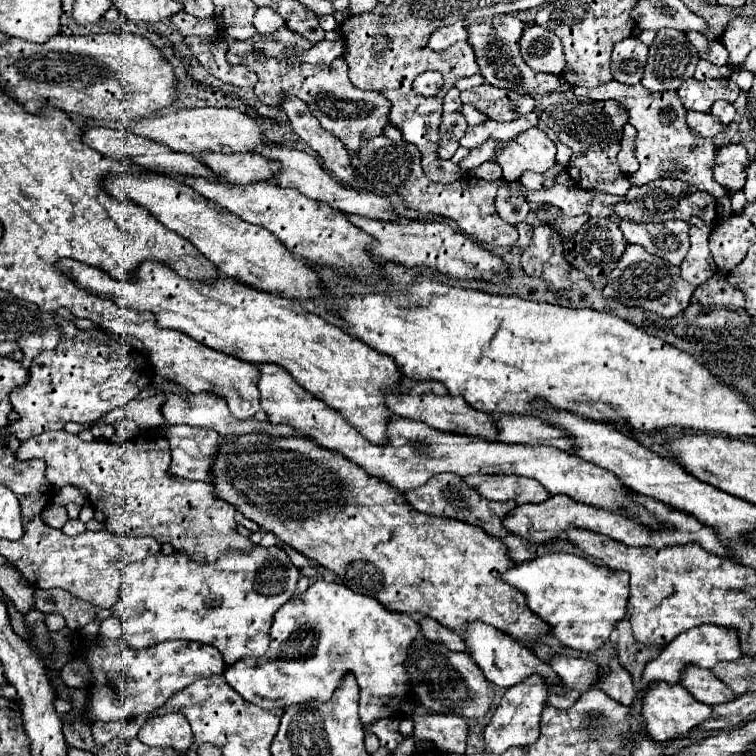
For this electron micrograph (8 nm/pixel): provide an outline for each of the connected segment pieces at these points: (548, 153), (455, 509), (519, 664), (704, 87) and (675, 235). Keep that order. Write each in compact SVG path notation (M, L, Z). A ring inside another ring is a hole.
M531 128L519 134L513 142L505 144L503 152L495 156L495 162L499 162L499 166L503 168L503 178L507 182L515 182L525 170L545 172L553 168L555 154L557 148L549 140L549 136L539 128Z
M455 474L435 476L435 480L427 480L427 484L407 492L405 498L419 512L439 516L439 518L455 518L455 520L461 520L461 522L467 522L467 524L473 524L473 526L481 526L487 534L491 534L495 538L505 538L509 534L503 528L503 518L505 518L505 514L509 514L517 506L515 500L493 502L493 500L483 498L479 492L469 488L467 482L461 476L455 476Z
M471 622L471 624L467 626L467 630L463 632L463 640L465 640L467 646L469 646L471 658L477 662L477 666L483 670L485 678L487 678L491 684L501 686L501 688L511 688L511 686L523 682L525 678L529 678L531 674L539 674L539 676L545 680L549 692L561 694L561 696L567 694L567 688L563 686L561 678L549 668L549 664L541 662L531 650L527 650L521 642L513 640L513 638L507 636L505 632L499 632L497 628L489 626L489 624L483 624L483 622Z
M721 78L721 80L685 80L679 90L677 90L683 106L687 110L697 110L697 112L709 112L711 104L715 100L737 100L741 94L739 86L733 80Z
M619 220L619 228L629 244L643 246L649 254L661 256L679 266L689 250L689 224L683 220L667 220L655 224L639 224Z

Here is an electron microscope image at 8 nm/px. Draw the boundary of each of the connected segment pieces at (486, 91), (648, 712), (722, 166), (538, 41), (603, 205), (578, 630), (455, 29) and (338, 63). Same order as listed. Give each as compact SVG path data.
M489 84L461 92L461 100L499 122L511 122L535 110L535 100L531 96L519 96L517 92L507 92Z
M659 682L659 684L653 684L643 696L643 716L647 720L647 734L655 742L667 742L667 740L685 736L687 732L691 732L693 728L709 720L711 712L713 712L711 706L697 702L681 684L669 686L665 682Z
M727 144L717 148L713 176L725 190L743 190L749 154L743 144Z
M531 24L525 28L521 40L519 40L519 50L529 68L535 72L549 72L549 74L561 74L563 70L563 48L559 44L559 38L537 26Z
M555 184L551 190L529 190L527 200L547 200L549 204L561 208L567 216L579 216L587 214L591 218L609 218L611 206L625 202L625 196L611 196L605 192L593 192L593 190L581 190L581 188L565 188Z
M549 552L531 562L513 566L503 574L503 580L525 592L529 608L551 626L551 634L561 640L561 644L579 652L597 652L613 632L615 624L627 614L629 600L629 572L611 570L607 566L595 566L581 556L565 552Z
M457 22L453 26L447 26L447 28L441 28L437 32L431 34L431 40L429 40L429 48L431 50L445 50L449 46L453 46L455 42L461 42L461 40L467 40L467 28Z
M245 56L245 66L253 68L259 76L259 82L255 84L257 98L267 106L279 106L281 98L285 94L293 94L299 100L307 102L311 108L311 114L321 122L325 130L335 134L345 148L351 152L359 152L359 144L367 138L375 138L383 134L383 128L389 122L389 110L391 102L381 94L373 90L359 90L351 84L347 76L347 62L345 58L337 58L331 64L287 64L279 62L269 56Z

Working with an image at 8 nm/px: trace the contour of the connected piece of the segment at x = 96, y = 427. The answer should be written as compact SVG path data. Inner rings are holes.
M97 420L97 424L93 424L91 432L93 432L95 439L99 440L111 440L111 438L115 436L115 428L113 428L113 424L99 422L99 420Z

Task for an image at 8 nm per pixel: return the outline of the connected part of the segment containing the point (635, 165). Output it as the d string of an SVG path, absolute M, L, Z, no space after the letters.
M627 124L625 130L623 130L621 152L619 152L617 160L619 160L621 170L623 170L627 176L631 176L631 174L635 174L635 172L639 170L639 162L637 162L637 158L635 158L635 134L633 134L633 130L631 130L631 124Z

